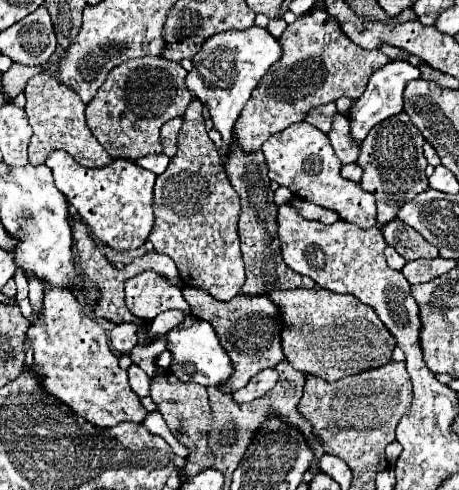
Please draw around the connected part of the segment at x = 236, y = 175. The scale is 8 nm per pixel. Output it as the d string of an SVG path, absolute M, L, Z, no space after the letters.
M235 145L229 151L225 169L227 169L227 177L229 177L231 185L235 187L235 191L239 193L239 201L241 201L239 237L241 237L245 273L247 273L247 281L245 281L241 293L247 297L257 297L257 295L263 295L265 291L275 291L275 289L297 289L297 287L313 289L315 281L289 269L281 257L281 241L277 237L277 205L273 201L271 179L267 175L267 165L265 165L263 153L261 151L243 153Z

